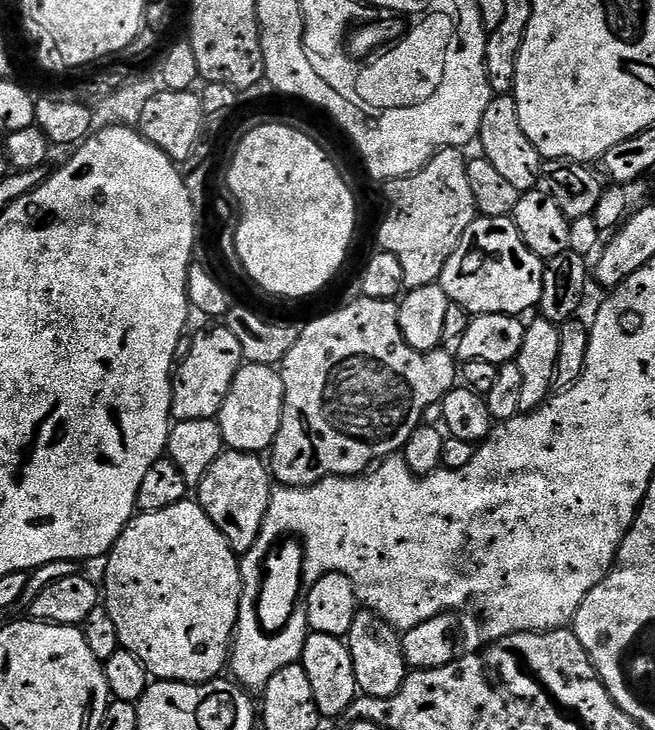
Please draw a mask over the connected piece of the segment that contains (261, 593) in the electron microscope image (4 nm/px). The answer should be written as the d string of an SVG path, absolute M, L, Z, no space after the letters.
M288 528L287 534L272 536L268 548L264 548L264 556L260 556L260 580L256 580L256 630L260 629L260 636L267 636L268 640L276 640L276 636L284 636L284 632L292 632L292 620L296 620L296 612L306 608L306 598L316 581L308 580L306 575L306 542L302 534L292 532Z

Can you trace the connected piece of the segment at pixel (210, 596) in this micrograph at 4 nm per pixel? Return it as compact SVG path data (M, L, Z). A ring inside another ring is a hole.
M192 498L180 500L174 506L166 506L166 510L140 512L132 517L132 521L122 530L118 542L114 542L111 552L106 557L108 565L104 568L104 584L102 580L102 604L110 610L110 618L114 618L114 626L118 630L120 647L130 650L146 666L149 677L156 680L177 680L187 684L204 684L207 680L215 680L225 671L230 660L230 645L236 631L238 614L240 613L240 561L238 553L230 546L230 542L214 526L214 522L206 514L202 505Z

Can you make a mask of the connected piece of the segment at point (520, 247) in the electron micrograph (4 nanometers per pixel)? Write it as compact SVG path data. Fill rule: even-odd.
M477 215L473 224L462 234L462 242L450 254L442 270L439 284L452 299L453 305L462 307L472 316L506 314L523 317L537 307L542 298L545 261L526 246L518 226L511 216L494 218Z

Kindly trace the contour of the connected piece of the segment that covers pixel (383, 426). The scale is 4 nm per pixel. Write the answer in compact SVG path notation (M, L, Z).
M356 298L353 304L340 308L337 312L325 311L317 315L308 325L300 328L300 337L294 346L290 346L290 354L280 361L278 371L284 383L284 409L282 410L282 422L278 426L278 434L274 438L270 449L270 472L280 484L291 484L297 488L305 488L308 484L318 482L327 476L341 474L364 474L377 462L395 456L406 446L410 434L420 427L428 408L432 408L443 401L445 394L457 387L456 364L458 360L451 351L437 350L434 352L419 352L414 350L402 336L402 330L398 326L398 307L391 300L366 300Z

